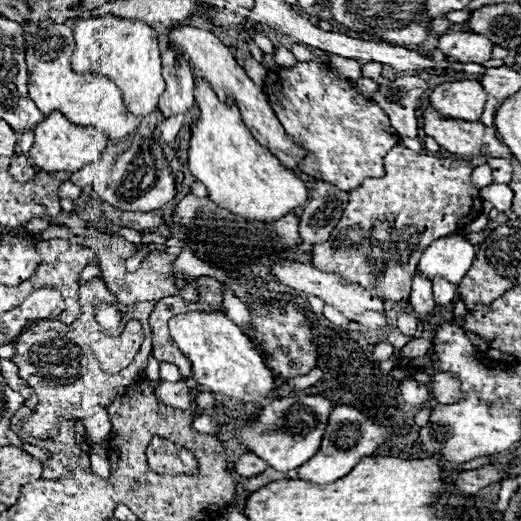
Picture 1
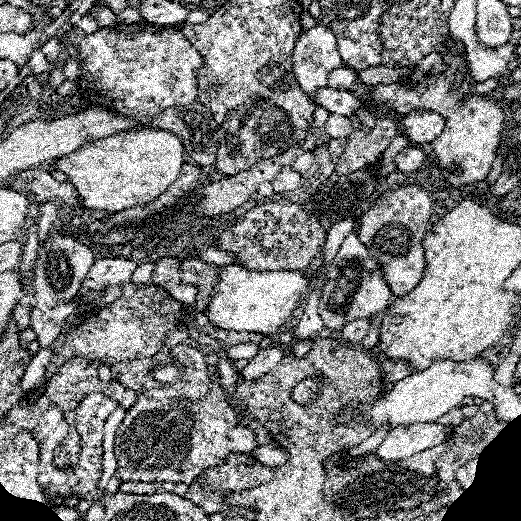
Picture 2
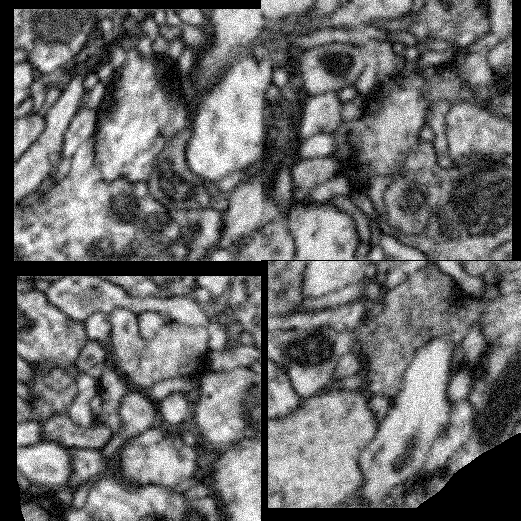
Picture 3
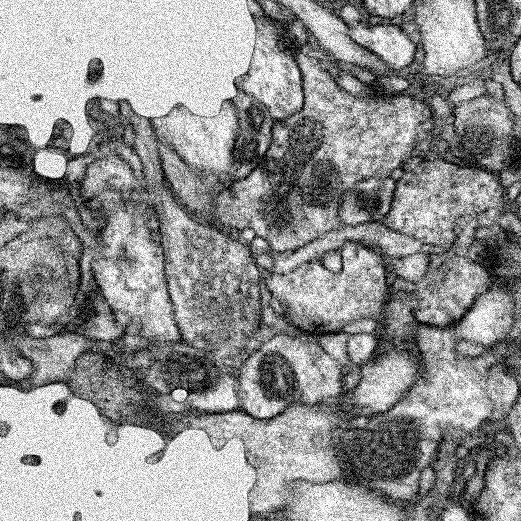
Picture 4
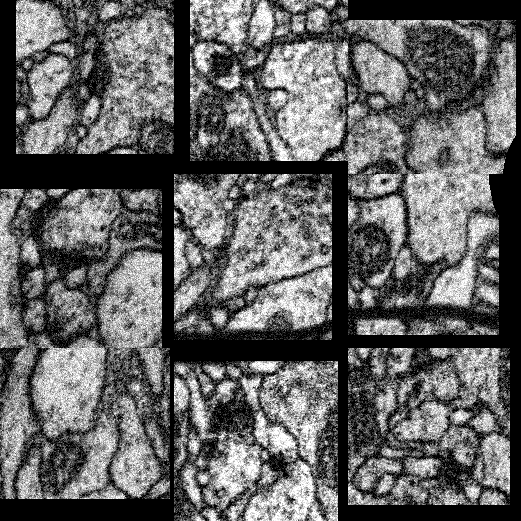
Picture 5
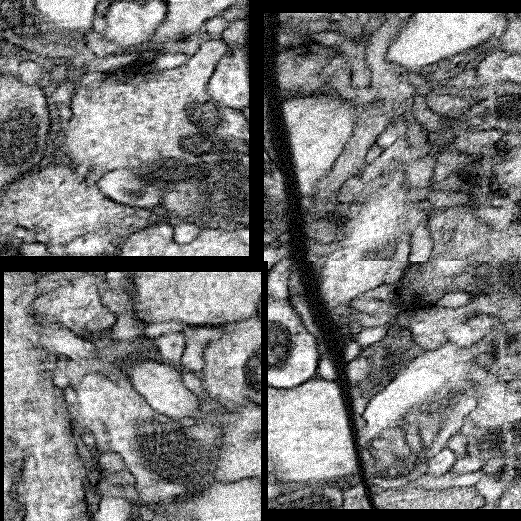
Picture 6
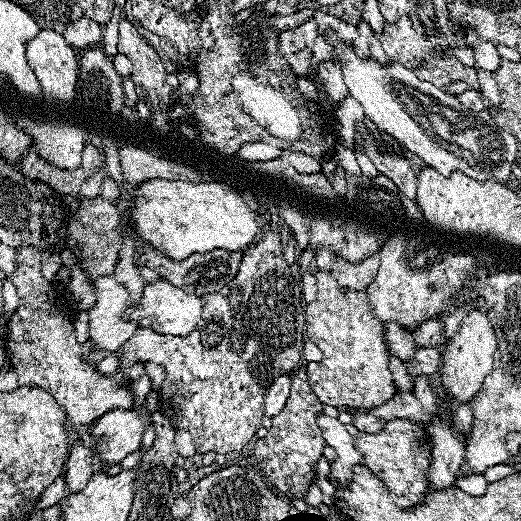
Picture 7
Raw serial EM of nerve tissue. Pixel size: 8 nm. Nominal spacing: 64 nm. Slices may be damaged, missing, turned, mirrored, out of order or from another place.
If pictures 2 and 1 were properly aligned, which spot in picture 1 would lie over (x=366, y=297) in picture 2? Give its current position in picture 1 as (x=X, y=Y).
(x=279, y=451)

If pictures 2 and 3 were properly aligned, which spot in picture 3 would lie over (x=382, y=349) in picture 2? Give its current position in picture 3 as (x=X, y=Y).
(x=356, y=398)

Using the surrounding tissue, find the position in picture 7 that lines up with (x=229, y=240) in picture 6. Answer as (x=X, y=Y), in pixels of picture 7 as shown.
(x=314, y=316)

